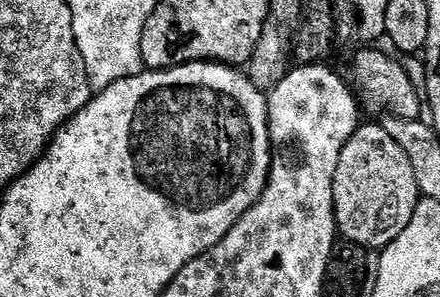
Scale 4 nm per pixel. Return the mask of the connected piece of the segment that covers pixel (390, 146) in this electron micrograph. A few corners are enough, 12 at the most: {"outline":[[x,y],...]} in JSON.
{"outline":[[360,125],[333,176],[338,233],[382,251],[420,197],[409,156]]}

